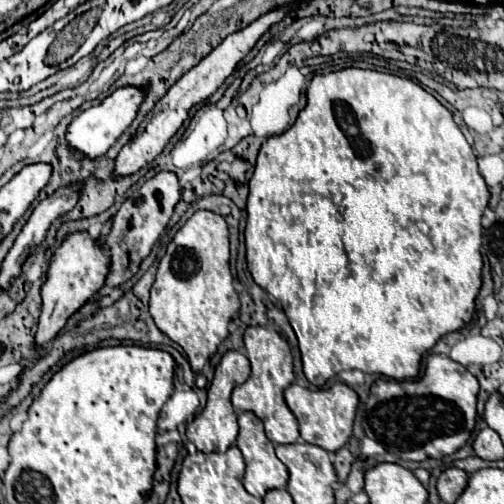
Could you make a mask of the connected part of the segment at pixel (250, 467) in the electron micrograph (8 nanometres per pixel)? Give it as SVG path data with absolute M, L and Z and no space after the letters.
M244 411L238 415L238 425L240 425L240 433L238 433L236 445L242 451L244 461L246 461L246 471L244 471L244 479L242 479L242 485L246 487L246 491L254 497L264 497L266 491L270 491L270 489L284 489L288 483L288 469L276 457L274 443L268 441L268 437L264 435L262 421L254 413Z

